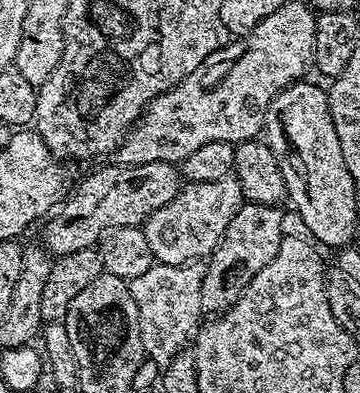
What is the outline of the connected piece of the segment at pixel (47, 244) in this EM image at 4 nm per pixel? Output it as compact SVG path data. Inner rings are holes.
M171 161L104 165L94 170L72 194L69 192L68 202L64 206L61 204L43 222L42 244L53 258L70 255L70 251L93 248L110 229L143 226L145 219L158 207L164 207L181 187L180 170Z

